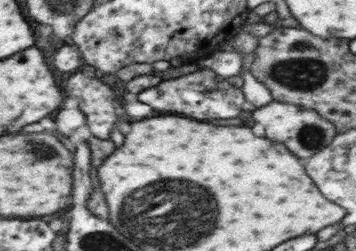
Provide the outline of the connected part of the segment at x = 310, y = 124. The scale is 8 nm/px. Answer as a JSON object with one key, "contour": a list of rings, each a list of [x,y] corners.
{"contour":[[[270,101],[268,105],[252,111],[252,119],[262,125],[264,137],[270,137],[272,141],[280,141],[282,145],[286,145],[286,149],[290,149],[290,153],[298,153],[298,157],[316,155],[316,151],[326,149],[330,141],[334,141],[334,137],[338,135],[336,125],[330,123],[328,119],[322,119],[318,111],[304,109],[298,105],[278,103],[278,101]]]}

